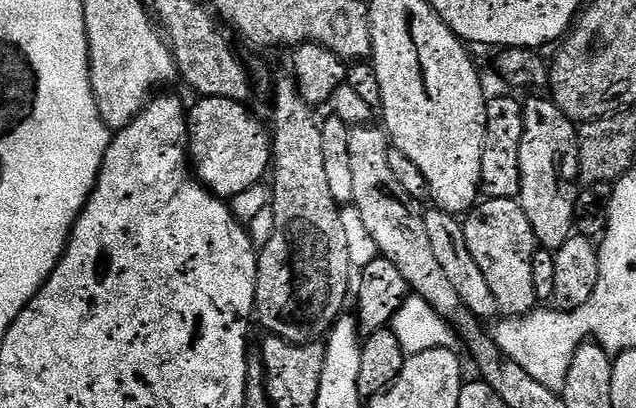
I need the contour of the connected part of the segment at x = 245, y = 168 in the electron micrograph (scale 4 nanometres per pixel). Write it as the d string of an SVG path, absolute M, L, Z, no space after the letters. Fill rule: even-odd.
M200 97L197 102L193 109L191 106L187 114L189 127L187 150L196 180L221 199L237 197L242 195L242 191L261 184L272 164L272 138L265 122L263 125L242 101L231 101L221 97Z

